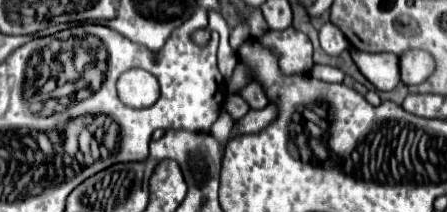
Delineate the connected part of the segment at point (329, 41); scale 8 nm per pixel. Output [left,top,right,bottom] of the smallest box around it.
[319,21,349,55]

